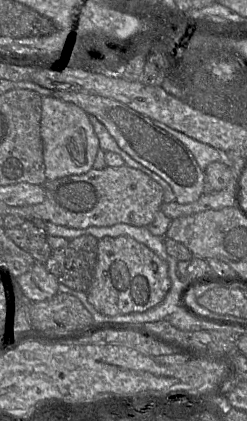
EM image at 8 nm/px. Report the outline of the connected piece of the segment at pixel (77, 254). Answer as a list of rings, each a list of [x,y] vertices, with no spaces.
[[[92,235],[69,240],[66,247],[53,250],[45,263],[46,269],[59,283],[87,293],[95,276],[97,247],[98,239]]]

